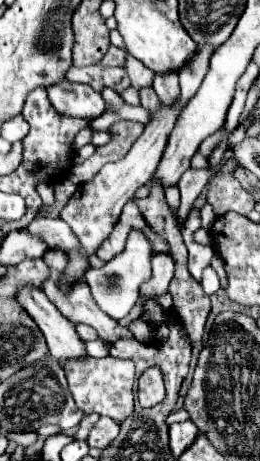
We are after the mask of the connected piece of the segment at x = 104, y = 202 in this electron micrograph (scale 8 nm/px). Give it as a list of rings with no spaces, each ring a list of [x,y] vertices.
[[[206,44],[198,46],[198,52],[194,54],[192,62],[180,74],[182,96],[180,96],[180,100],[174,106],[164,108],[158,102],[158,96],[156,96],[156,92],[152,88],[140,88],[140,92],[138,92],[140,94],[140,106],[154,114],[152,122],[144,128],[144,134],[134,142],[134,146],[130,148],[130,152],[122,160],[106,164],[90,182],[78,186],[76,194],[70,198],[70,202],[60,212],[60,218],[74,230],[76,238],[80,240],[80,248],[72,250],[68,254],[68,266],[66,266],[64,276],[62,276],[62,282],[66,286],[72,286],[74,282],[84,280],[84,274],[90,268],[90,256],[94,256],[98,246],[102,246],[102,242],[110,236],[110,230],[112,230],[114,222],[118,222],[124,204],[130,198],[134,198],[134,192],[140,186],[144,186],[144,184],[148,184],[152,180],[154,170],[158,168],[158,162],[162,158],[162,150],[166,146],[166,138],[170,136],[170,130],[174,128],[174,122],[176,122],[182,106],[196,94],[196,90],[198,90],[198,86],[202,82],[202,76],[208,70],[208,60],[210,60],[212,52],[214,52],[214,46],[206,46]]]

